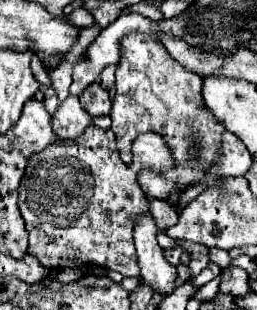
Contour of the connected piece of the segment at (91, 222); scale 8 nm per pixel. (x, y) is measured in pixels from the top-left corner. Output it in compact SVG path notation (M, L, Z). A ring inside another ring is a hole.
M88 126L82 138L58 140L46 146L46 150L34 154L26 166L26 174L22 176L22 186L18 190L18 208L26 220L26 230L30 234L28 254L38 258L46 268L102 266L120 272L122 276L138 278L140 270L132 242L132 230L138 214L144 214L148 210L148 198L138 186L136 174L138 168L122 162L114 132L96 126Z

